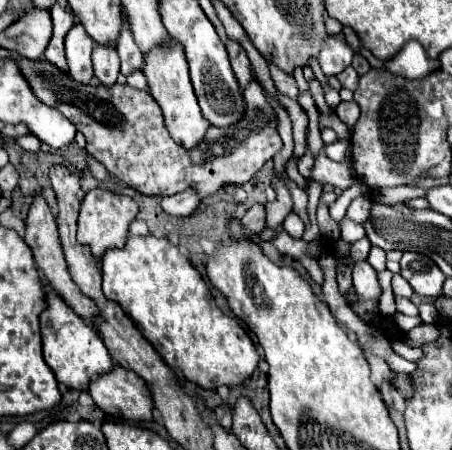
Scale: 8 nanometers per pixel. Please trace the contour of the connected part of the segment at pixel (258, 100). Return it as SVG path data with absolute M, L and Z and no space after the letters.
M23 58L19 60L19 66L35 96L47 106L57 108L85 136L87 152L99 160L111 176L147 196L173 196L187 188L197 190L199 198L213 196L225 184L249 182L263 162L271 160L283 146L273 126L277 112L267 102L259 82L249 84L247 92L243 92L245 116L241 118L241 124L229 128L211 126L197 148L185 150L169 136L163 112L149 92L135 90L129 84L115 84L113 88L77 84L69 74L47 60Z

